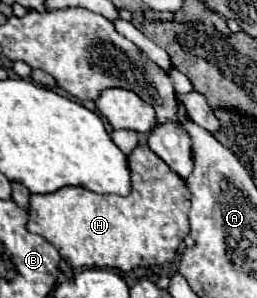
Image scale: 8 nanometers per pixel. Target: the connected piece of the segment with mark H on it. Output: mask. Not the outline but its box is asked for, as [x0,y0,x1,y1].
[27,145,189,271]

